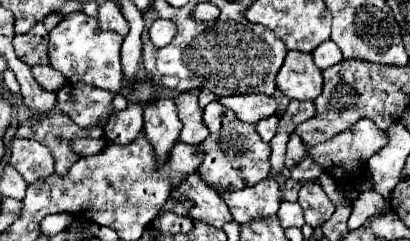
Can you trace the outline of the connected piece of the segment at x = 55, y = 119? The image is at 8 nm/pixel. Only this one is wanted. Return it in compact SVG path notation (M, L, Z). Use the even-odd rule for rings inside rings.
M50 112L48 116L40 116L24 122L16 134L16 138L32 138L48 146L56 160L56 174L60 176L64 176L70 170L70 166L78 160L78 156L68 146L70 140L102 138L102 136L104 136L102 128L94 128L94 130L80 128L66 114L58 114L58 112Z

